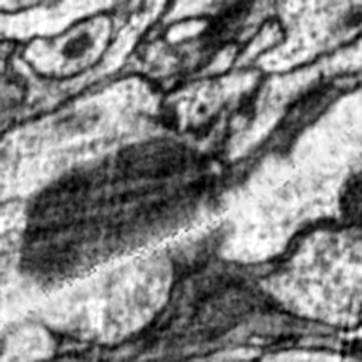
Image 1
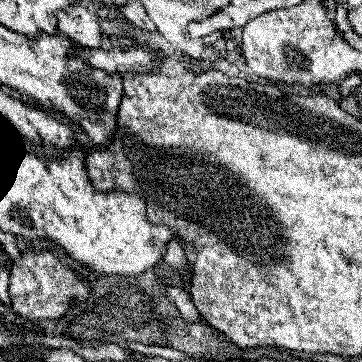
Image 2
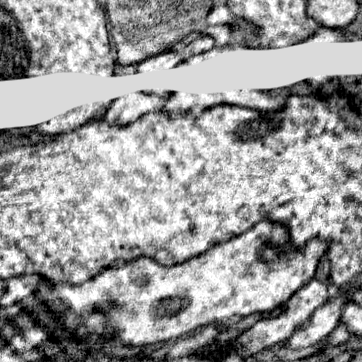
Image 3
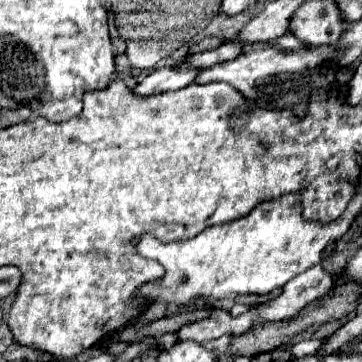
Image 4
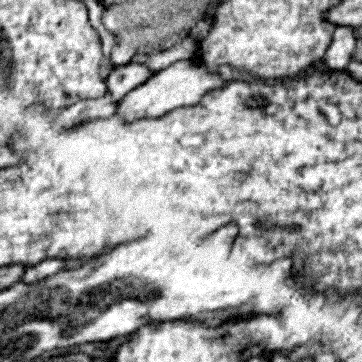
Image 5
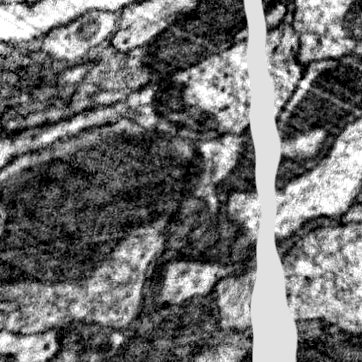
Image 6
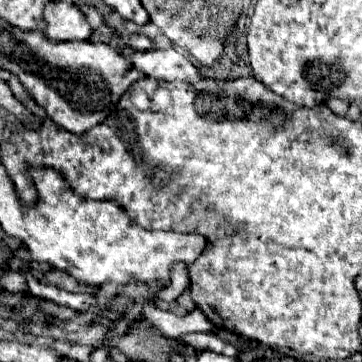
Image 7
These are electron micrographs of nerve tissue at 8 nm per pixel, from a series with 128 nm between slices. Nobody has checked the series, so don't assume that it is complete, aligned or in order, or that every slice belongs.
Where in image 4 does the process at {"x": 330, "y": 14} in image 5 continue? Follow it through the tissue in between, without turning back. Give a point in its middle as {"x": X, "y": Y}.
{"x": 318, "y": 21}

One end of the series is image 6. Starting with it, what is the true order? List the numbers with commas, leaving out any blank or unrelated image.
6, 1, 2, 7, 4, 3, 5

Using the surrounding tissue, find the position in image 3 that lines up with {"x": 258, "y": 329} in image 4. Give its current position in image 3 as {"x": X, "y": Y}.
{"x": 261, "y": 346}

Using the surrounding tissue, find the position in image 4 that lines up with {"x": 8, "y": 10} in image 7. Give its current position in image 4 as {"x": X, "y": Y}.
{"x": 353, "y": 10}

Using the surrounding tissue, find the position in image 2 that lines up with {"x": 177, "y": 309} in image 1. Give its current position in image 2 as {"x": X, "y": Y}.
{"x": 191, "y": 313}

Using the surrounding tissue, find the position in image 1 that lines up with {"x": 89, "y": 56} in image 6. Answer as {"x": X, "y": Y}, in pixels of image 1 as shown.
{"x": 96, "y": 59}

